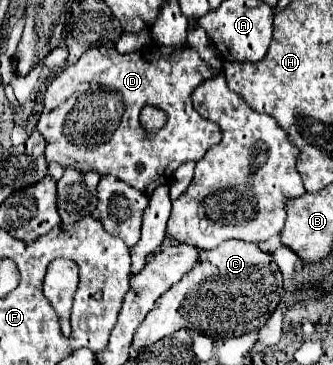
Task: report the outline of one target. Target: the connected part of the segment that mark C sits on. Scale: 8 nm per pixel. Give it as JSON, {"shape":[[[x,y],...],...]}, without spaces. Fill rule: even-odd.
{"shape":[[[227,241],[219,245],[217,249],[211,251],[201,251],[195,267],[183,275],[179,283],[175,283],[167,293],[163,293],[157,301],[153,311],[145,317],[145,321],[139,325],[135,337],[133,337],[133,349],[143,349],[151,343],[157,343],[159,339],[179,331],[179,329],[189,329],[189,331],[199,331],[209,337],[227,337],[233,335],[233,329],[246,327],[245,332],[263,326],[277,307],[280,295],[275,292],[282,288],[282,274],[278,269],[273,257],[265,251],[261,251],[255,243],[245,243],[245,241]],[[233,315],[249,315],[245,321],[231,321]]]}

